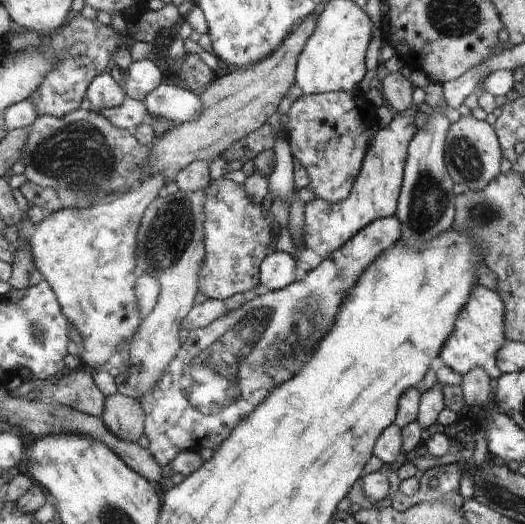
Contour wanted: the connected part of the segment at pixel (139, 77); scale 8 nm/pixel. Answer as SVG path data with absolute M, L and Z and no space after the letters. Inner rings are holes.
M142 60L131 63L125 73L125 78L124 88L127 95L143 102L147 94L161 84L163 74L155 62Z

